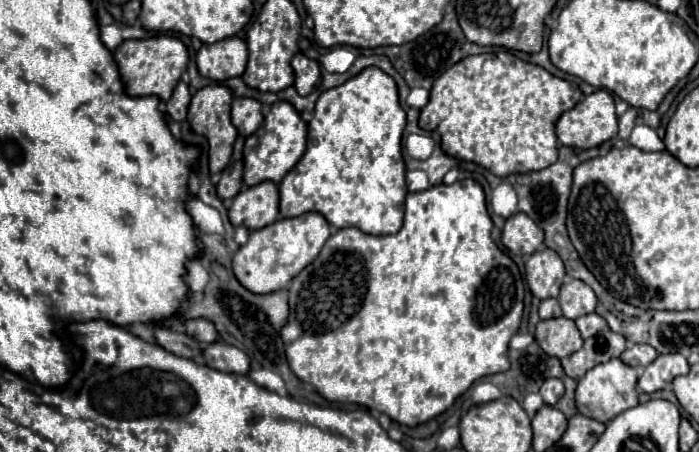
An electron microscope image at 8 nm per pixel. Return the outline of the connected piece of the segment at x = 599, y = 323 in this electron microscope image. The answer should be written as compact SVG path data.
M588 313L584 317L578 317L576 325L578 325L578 329L580 329L580 333L582 333L584 339L594 337L598 331L602 331L602 329L608 327L608 323L604 321L604 317L600 317L598 313Z

